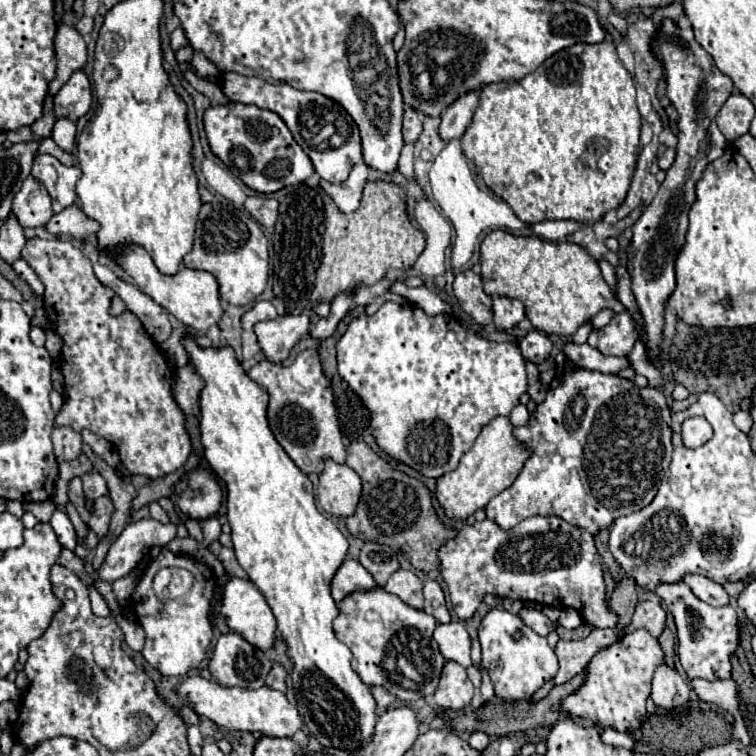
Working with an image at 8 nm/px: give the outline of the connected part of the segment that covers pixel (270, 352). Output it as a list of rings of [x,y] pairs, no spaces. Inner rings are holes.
[[[281,315],[275,321],[261,321],[255,325],[259,345],[269,361],[281,363],[287,359],[293,345],[309,333],[307,315]]]

